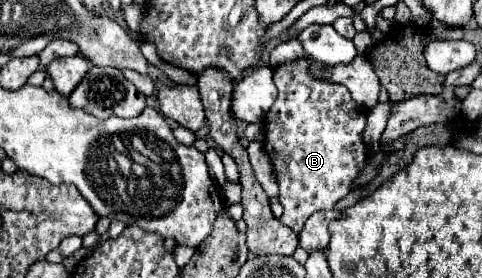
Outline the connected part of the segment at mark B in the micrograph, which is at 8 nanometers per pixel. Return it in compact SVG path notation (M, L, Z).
M304 57L274 67L278 99L270 107L264 121L264 151L272 161L276 181L280 187L278 199L284 207L284 215L280 217L280 221L294 233L300 233L300 229L312 213L320 209L332 209L340 199L344 199L354 189L354 181L358 179L358 175L366 169L368 159L366 143L362 139L368 115L366 107L356 105L356 101L352 101L344 85L332 83L328 79L316 79L310 67L310 61Z

